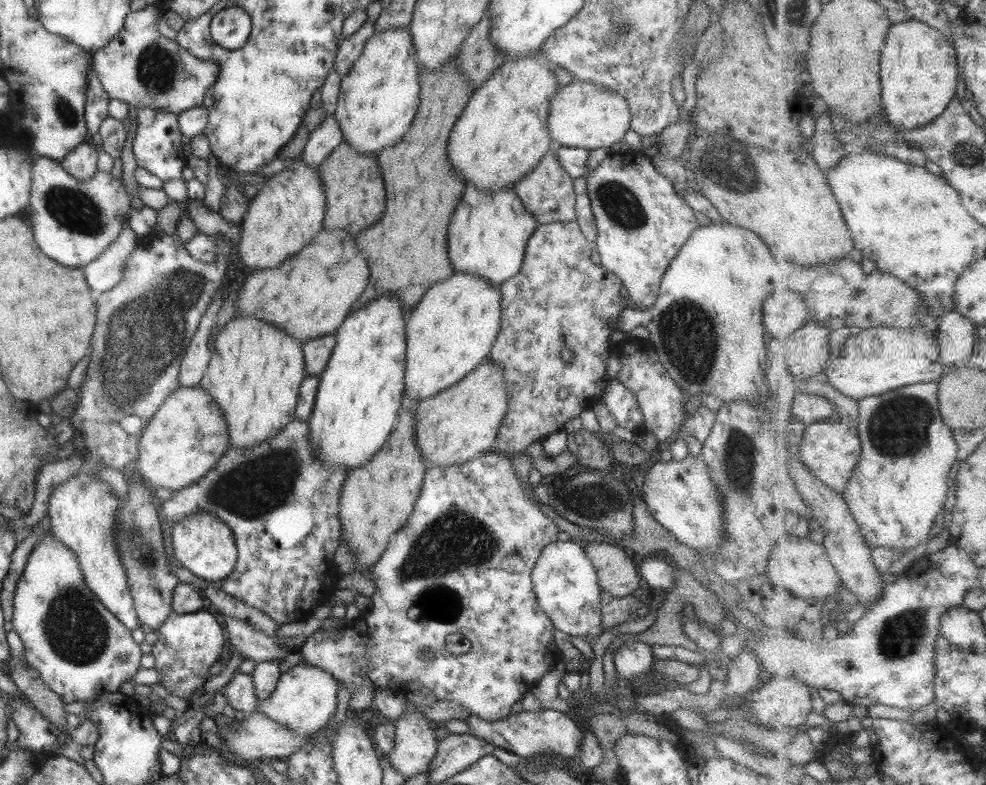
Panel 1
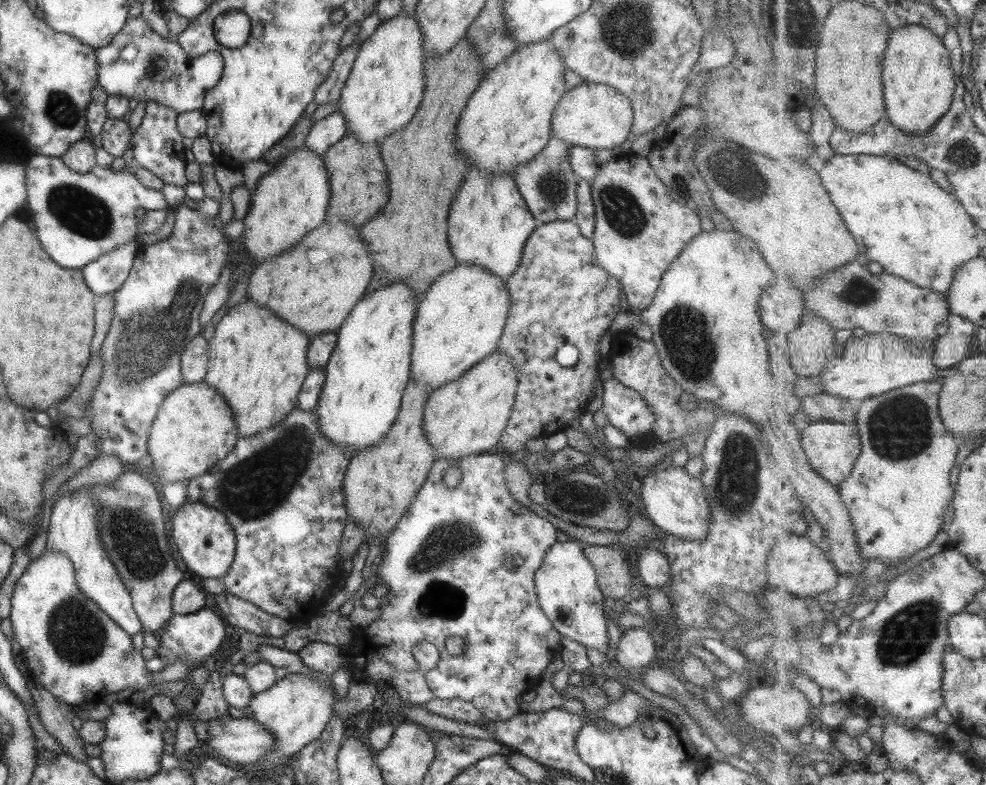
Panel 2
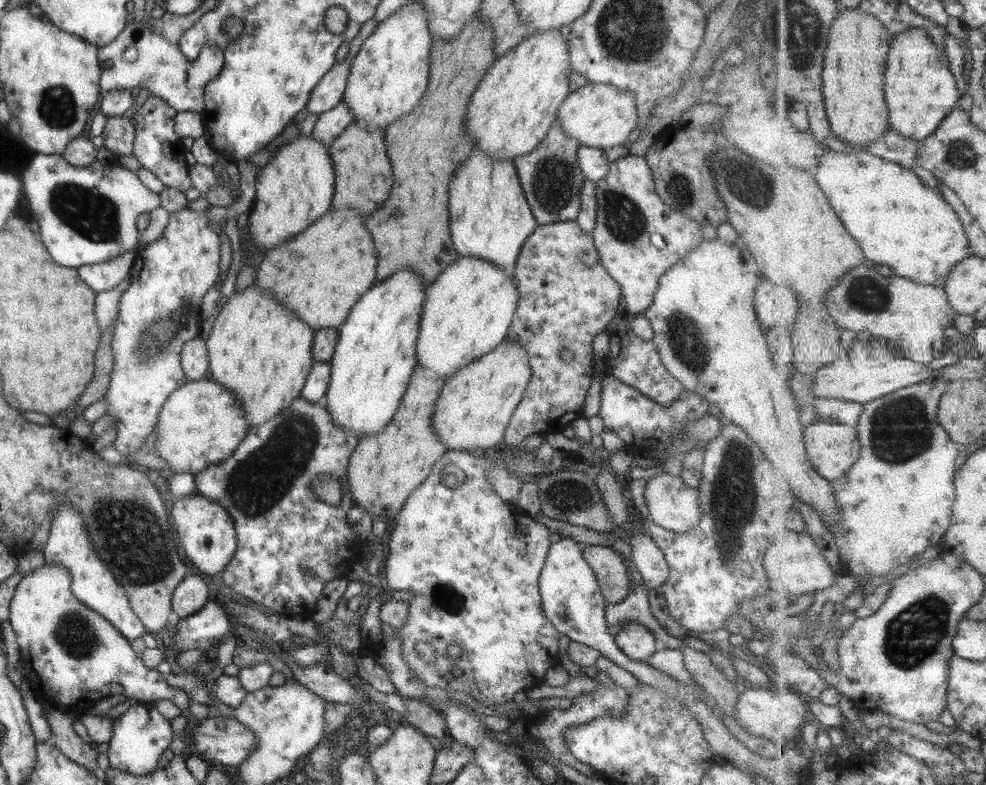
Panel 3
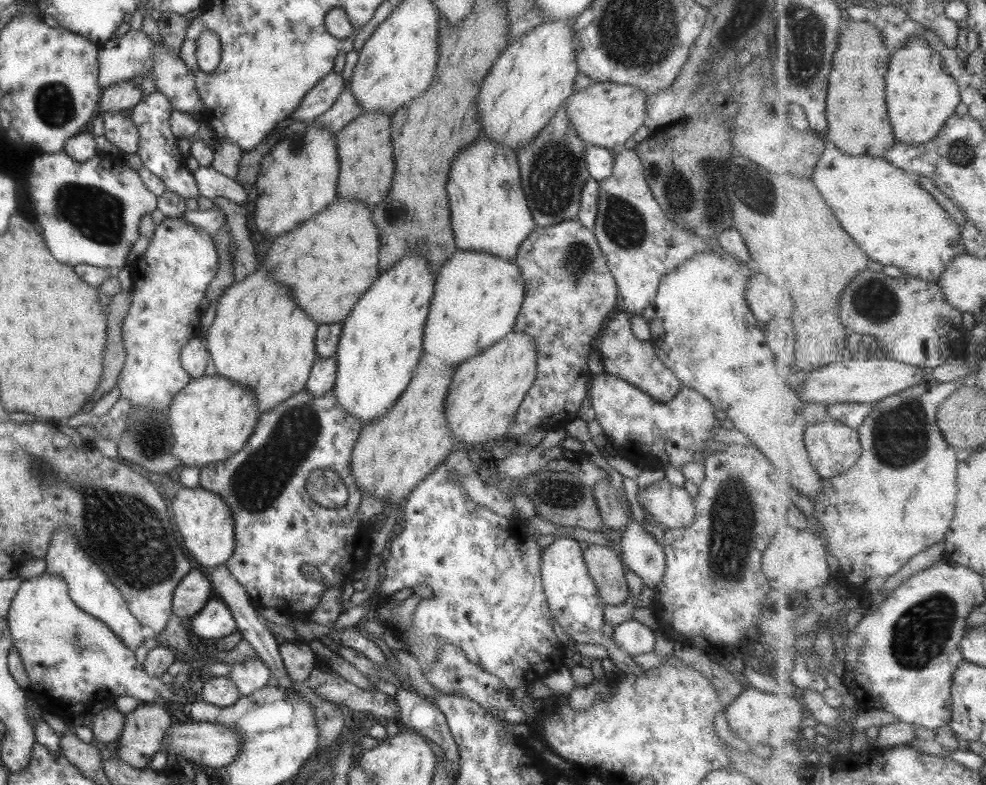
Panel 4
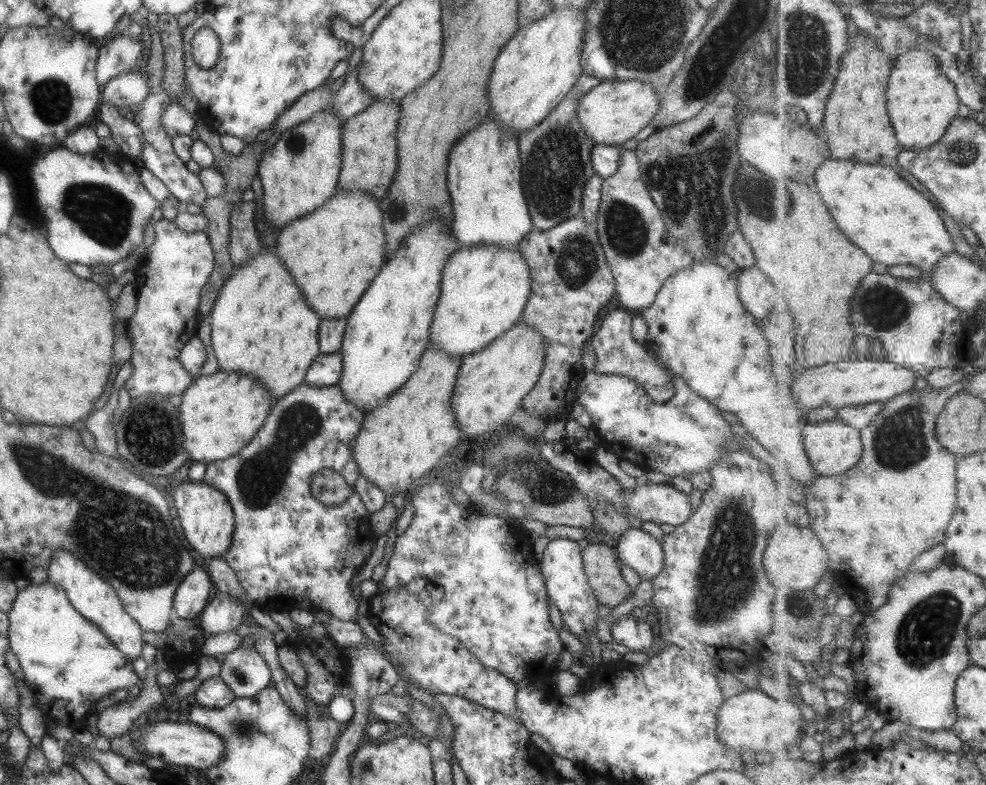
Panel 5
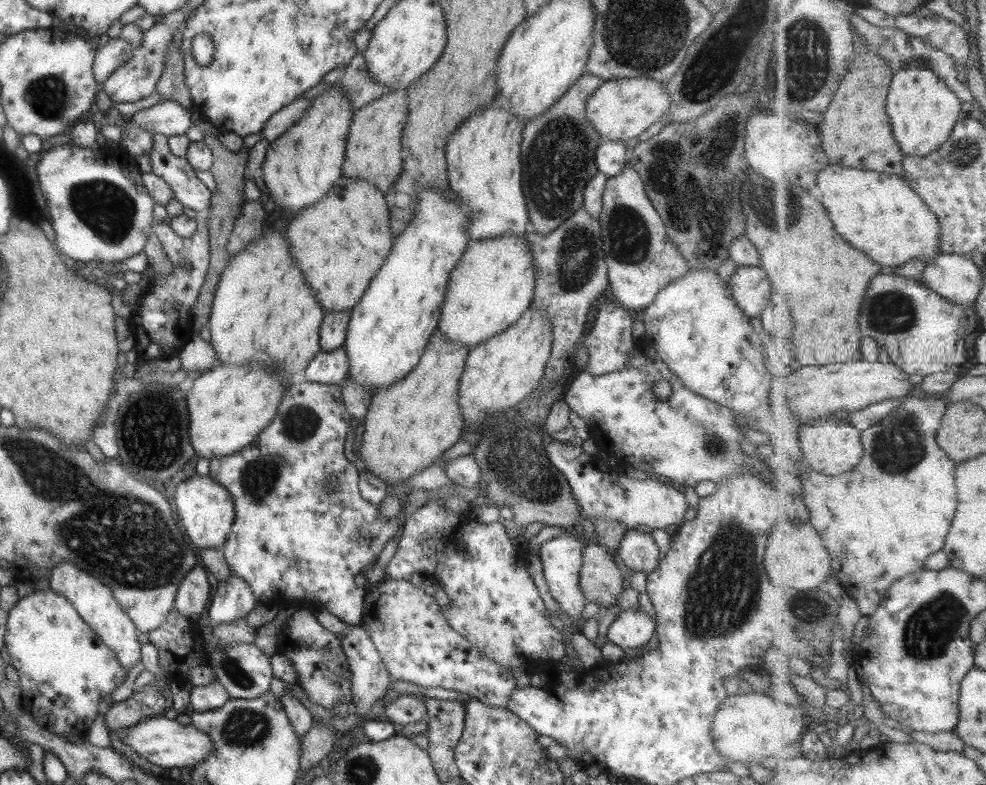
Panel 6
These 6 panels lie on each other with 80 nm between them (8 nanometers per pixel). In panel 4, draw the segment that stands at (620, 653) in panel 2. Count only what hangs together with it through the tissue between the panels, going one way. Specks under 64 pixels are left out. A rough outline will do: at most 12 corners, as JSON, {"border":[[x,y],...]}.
{"border":[[633,618],[612,639],[630,656],[653,652],[653,626]]}

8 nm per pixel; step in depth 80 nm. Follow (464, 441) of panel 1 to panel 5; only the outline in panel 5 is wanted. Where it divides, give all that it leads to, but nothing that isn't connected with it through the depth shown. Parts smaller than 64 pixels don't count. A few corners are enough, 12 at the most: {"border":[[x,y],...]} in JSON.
{"border":[[520,318],[462,359],[450,396],[471,438],[508,424],[545,360]]}

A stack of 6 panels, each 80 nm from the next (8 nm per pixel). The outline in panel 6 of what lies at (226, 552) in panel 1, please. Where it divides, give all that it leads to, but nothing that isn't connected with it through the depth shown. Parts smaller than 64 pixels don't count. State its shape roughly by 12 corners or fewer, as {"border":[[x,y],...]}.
{"border":[[207,475],[175,484],[193,546],[221,548],[234,521],[227,490]]}

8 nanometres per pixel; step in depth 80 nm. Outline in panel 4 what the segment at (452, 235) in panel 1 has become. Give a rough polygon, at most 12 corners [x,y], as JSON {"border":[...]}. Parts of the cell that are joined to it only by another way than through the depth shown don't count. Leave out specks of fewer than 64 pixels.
{"border":[[478,136],[452,160],[454,244],[515,261],[536,226],[516,151]]}

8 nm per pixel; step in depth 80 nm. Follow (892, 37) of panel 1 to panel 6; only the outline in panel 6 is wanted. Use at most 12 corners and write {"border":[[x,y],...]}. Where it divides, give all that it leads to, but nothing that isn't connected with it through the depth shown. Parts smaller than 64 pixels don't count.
{"border":[[921,61],[897,70],[887,112],[904,154],[927,156],[961,119]]}

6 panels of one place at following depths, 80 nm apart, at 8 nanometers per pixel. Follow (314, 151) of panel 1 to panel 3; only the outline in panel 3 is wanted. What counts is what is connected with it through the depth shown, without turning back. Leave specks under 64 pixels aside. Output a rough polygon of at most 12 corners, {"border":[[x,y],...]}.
{"border":[[341,101],[317,117],[310,137],[323,146],[352,122]]}

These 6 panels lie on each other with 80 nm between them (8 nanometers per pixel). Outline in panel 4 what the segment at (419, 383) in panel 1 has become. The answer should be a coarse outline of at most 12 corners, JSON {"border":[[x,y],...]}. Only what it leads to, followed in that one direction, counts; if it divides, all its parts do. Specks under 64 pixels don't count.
{"border":[[456,250],[422,353],[453,368],[512,332],[515,261]]}

